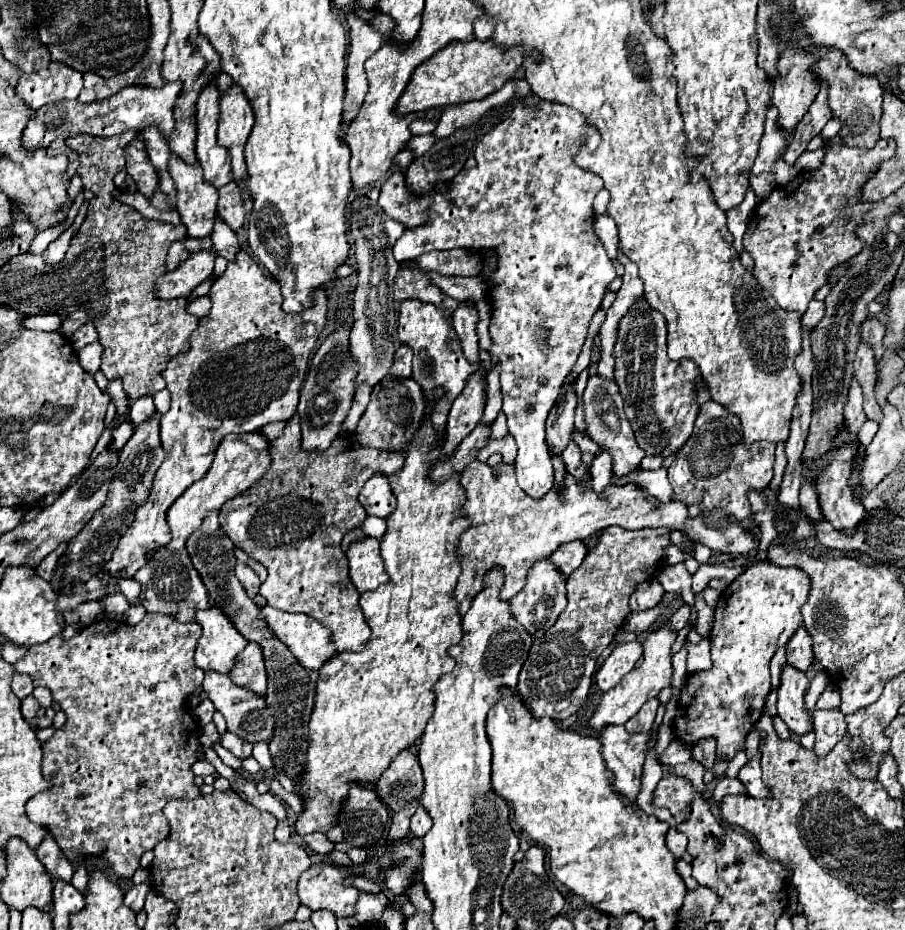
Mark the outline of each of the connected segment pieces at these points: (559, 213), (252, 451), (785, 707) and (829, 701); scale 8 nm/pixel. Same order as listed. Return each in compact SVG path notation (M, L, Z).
M538 102L536 114L528 114L528 110L532 110L530 104L514 106L512 114L500 122L500 126L494 126L478 140L474 150L474 158L478 162L476 168L456 174L446 192L434 192L432 206L426 212L428 220L422 226L404 230L394 244L394 258L404 262L414 260L430 250L452 248L472 248L482 254L484 250L496 246L494 250L498 266L488 284L488 296L494 304L490 324L490 354L502 364L502 410L508 416L508 430L518 444L516 480L526 494L540 496L546 494L554 484L552 458L548 454L544 430L546 416L552 408L552 402L556 402L566 376L576 364L588 334L588 324L594 312L600 308L608 284L616 278L616 270L592 228L592 200L602 188L602 178L582 170L574 162L582 142L586 142L588 150L596 150L596 146L602 142L598 128L592 126L584 114L564 104Z
M246 432L246 434L228 434L220 442L220 446L214 452L214 462L208 470L208 474L200 480L194 482L166 512L166 520L170 526L170 542L168 548L170 552L180 552L186 546L188 536L202 526L202 520L208 512L220 510L228 498L238 496L252 484L256 484L266 470L270 468L272 458L270 458L270 440L262 432Z
M784 666L780 674L780 686L778 686L778 716L786 722L786 726L802 736L812 730L812 720L806 714L804 708L804 694L808 688L808 678L800 670L792 666Z
M826 688L820 695L815 709L826 710L826 708L838 708L840 706L840 690Z

